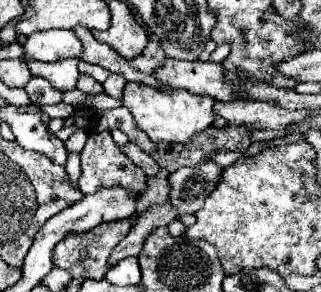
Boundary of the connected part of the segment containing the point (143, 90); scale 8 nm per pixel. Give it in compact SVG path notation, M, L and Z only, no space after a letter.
M127 83L123 105L131 111L137 127L149 135L153 143L189 143L193 135L205 131L213 123L213 99L193 95L185 89L157 91L145 83Z

